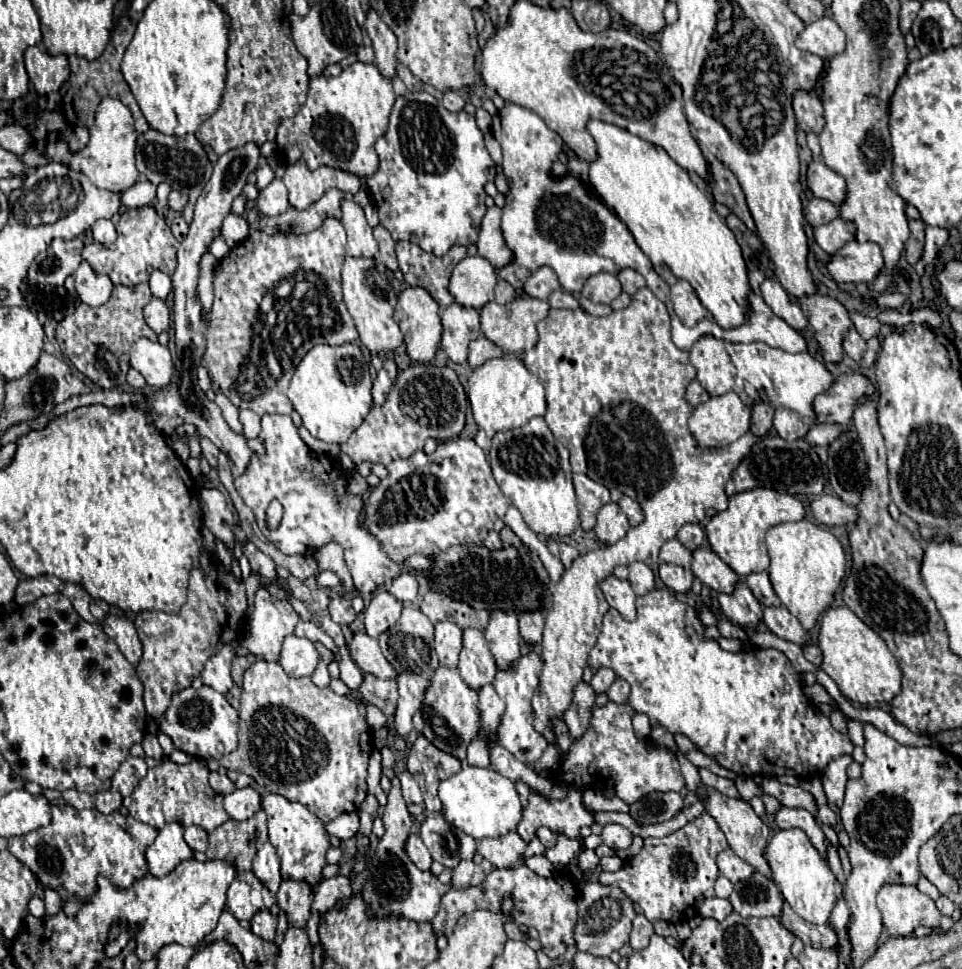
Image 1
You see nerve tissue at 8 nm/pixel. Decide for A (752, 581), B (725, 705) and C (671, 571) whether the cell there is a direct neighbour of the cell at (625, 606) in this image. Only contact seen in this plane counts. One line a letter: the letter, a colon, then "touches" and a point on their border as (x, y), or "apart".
A: apart
B: touches (622, 616)
C: apart

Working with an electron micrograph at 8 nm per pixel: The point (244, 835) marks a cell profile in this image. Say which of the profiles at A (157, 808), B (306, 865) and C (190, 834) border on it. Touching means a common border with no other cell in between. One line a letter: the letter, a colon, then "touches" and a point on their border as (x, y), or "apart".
A: touches (219, 825)
B: touches (267, 823)
C: touches (207, 842)

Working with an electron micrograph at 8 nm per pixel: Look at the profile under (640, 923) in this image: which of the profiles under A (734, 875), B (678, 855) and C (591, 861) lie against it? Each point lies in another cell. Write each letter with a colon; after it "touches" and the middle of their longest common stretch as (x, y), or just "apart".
A: apart
B: touches (645, 917)
C: apart

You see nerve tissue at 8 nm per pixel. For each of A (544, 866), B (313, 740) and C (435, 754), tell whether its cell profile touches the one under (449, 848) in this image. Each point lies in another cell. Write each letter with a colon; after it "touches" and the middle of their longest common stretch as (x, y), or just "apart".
A: apart
B: apart
C: touches (434, 812)

